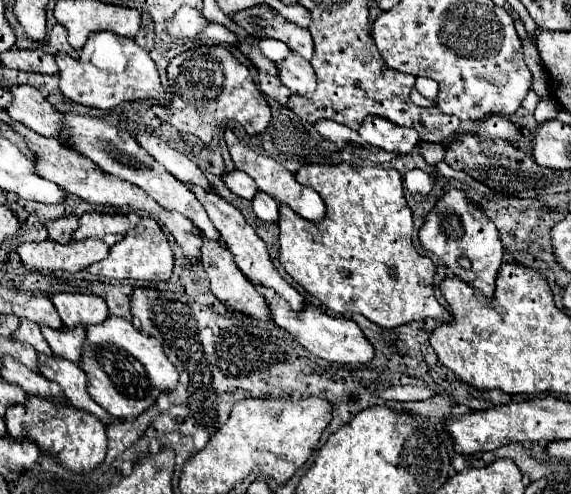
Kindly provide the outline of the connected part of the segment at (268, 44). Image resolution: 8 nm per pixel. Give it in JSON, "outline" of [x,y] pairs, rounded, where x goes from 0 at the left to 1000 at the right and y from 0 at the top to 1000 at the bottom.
{"outline":[[[459,79],[455,83],[462,111],[469,111],[476,123],[497,123],[508,111],[508,99],[494,87],[494,83],[480,83],[480,79]]]}

